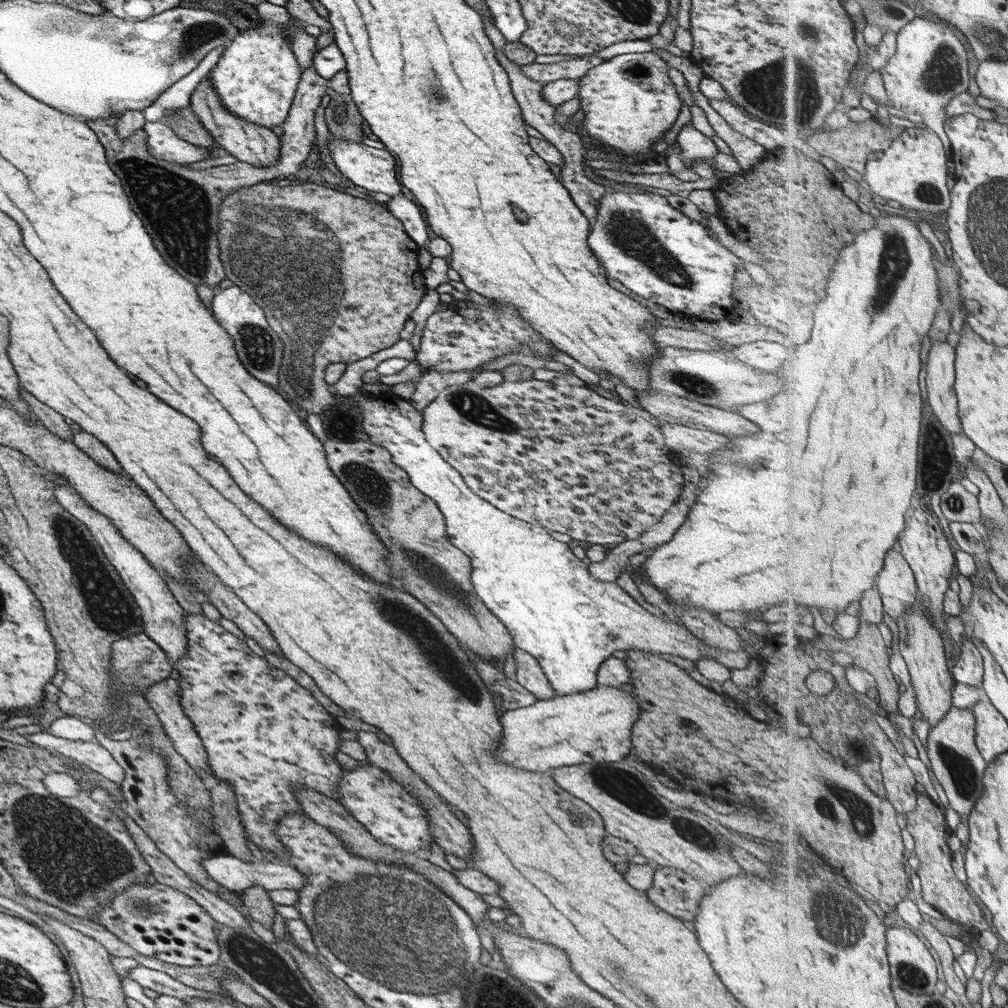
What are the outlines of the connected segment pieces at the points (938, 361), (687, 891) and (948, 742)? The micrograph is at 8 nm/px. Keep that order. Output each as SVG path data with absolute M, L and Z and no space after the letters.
M939 341L931 344L929 354L931 356L927 358L925 380L931 406L949 432L965 434L960 419L957 389L954 387L957 376L955 348L946 341Z
M659 867L654 871L646 898L670 916L690 921L697 916L704 885L677 868Z
M951 708L947 717L931 728L926 752L932 772L947 794L949 804L963 816L970 815L985 791L984 778L988 763L979 752L977 741L977 720L971 709Z

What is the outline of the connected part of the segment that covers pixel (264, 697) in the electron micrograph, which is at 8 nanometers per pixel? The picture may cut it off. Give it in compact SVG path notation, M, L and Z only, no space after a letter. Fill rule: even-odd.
M184 612L184 625L188 640L186 651L173 664L181 676L178 681L179 706L197 738L201 739L210 776L232 786L244 838L250 839L259 850L263 848L271 852L275 856L273 862L286 864L288 856L275 835L277 821L283 813L306 815L294 798L299 787L315 789L330 799L338 799L338 780L343 768L334 756L340 752L337 743L343 739L337 736L343 728L295 680L252 653L243 641L207 619L203 613L185 615Z

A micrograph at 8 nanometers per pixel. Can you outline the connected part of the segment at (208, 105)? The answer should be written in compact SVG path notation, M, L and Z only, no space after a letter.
M204 79L197 84L193 94L191 94L189 109L196 115L196 118L208 130L211 138L216 144L236 158L239 162L244 162L249 166L271 166L276 164L279 156L280 142L278 137L269 128L249 124L246 120L241 120L231 114L219 102L217 93L210 85L210 80Z

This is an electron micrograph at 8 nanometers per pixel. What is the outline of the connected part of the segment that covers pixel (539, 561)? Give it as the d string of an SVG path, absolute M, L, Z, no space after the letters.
M358 391L353 396L359 400L362 427L368 440L386 448L393 464L401 467L408 474L409 482L441 511L446 526L446 539L469 557L470 581L474 593L482 600L485 608L503 623L514 646L535 658L551 689L555 691L555 697L595 689L598 666L615 650L661 652L693 662L709 656L728 669L741 670L748 665L751 658L745 651L739 649L722 653L719 649L706 645L686 627L676 624L669 617L659 618L653 615L638 605L615 582L603 582L589 576L587 565L571 553L571 546L552 539L547 534L547 529L513 518L473 494L462 481L461 475L424 439L422 418L416 410L409 408L405 416L393 403L391 394L374 396Z

